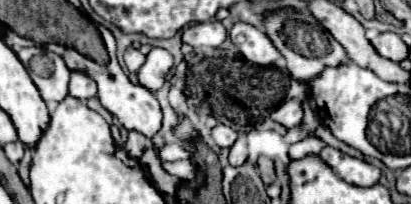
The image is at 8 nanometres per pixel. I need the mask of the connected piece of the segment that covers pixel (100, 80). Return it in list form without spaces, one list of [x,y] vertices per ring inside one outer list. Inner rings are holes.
[[[103,26],[101,34],[104,45],[107,47],[107,51],[109,51],[109,59],[111,59],[111,63],[107,63],[107,65],[99,65],[93,59],[77,53],[75,49],[67,49],[63,45],[49,45],[49,49],[55,51],[57,55],[61,55],[63,61],[65,61],[65,65],[71,71],[81,71],[81,73],[89,75],[97,83],[101,105],[109,113],[113,113],[127,131],[135,129],[135,131],[143,133],[145,137],[153,137],[161,129],[161,107],[159,107],[159,101],[155,99],[155,95],[149,89],[145,89],[143,85],[135,85],[135,83],[129,81],[129,77],[123,73],[123,69],[117,63],[117,43],[115,43],[115,37],[111,35],[111,31],[107,27]]]

